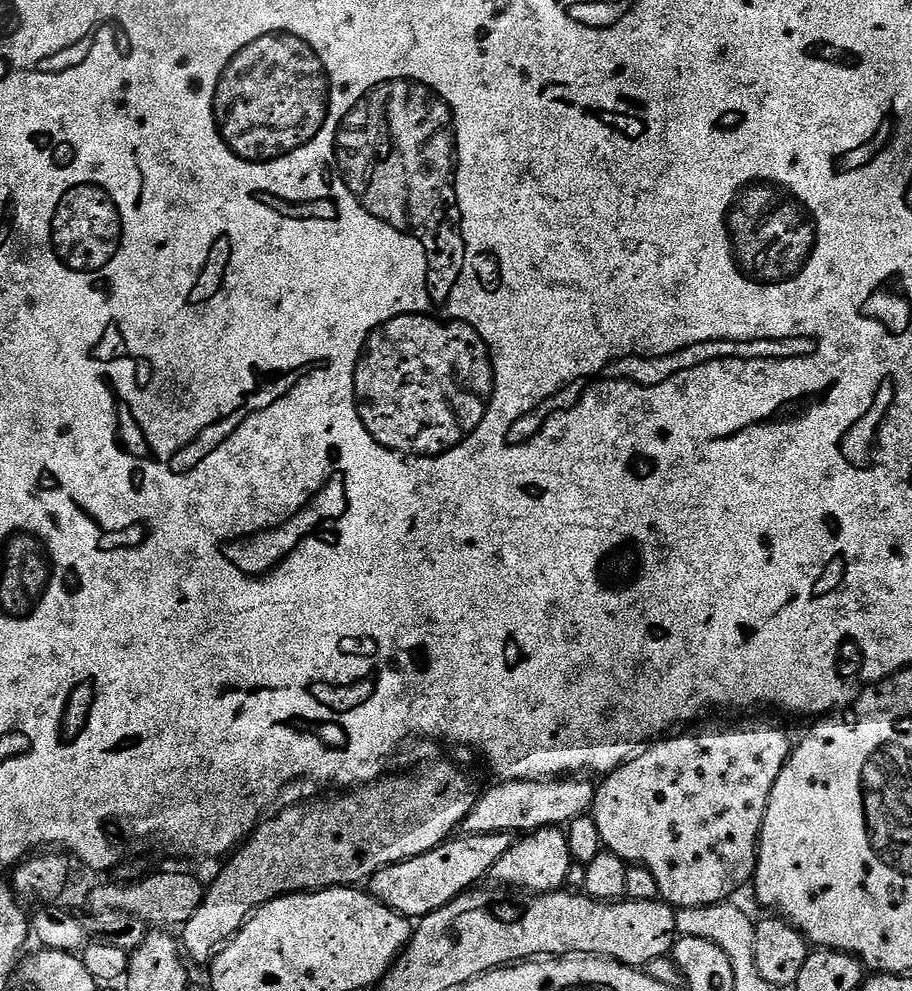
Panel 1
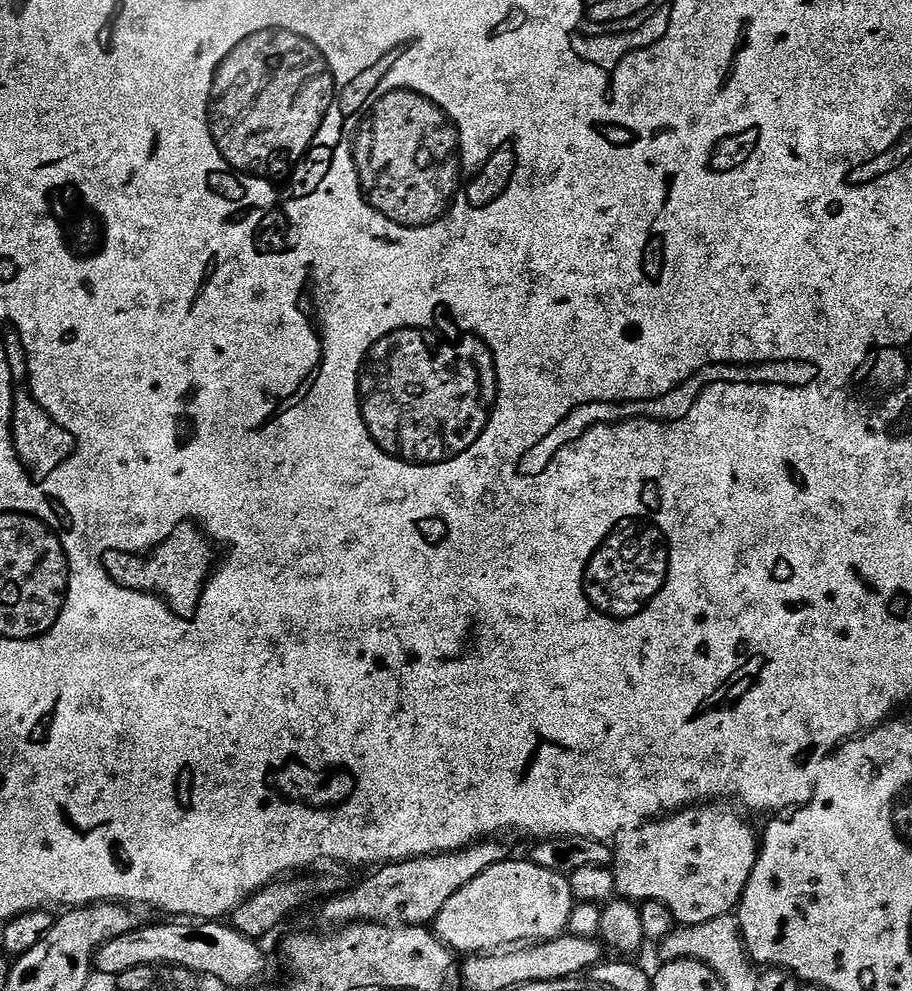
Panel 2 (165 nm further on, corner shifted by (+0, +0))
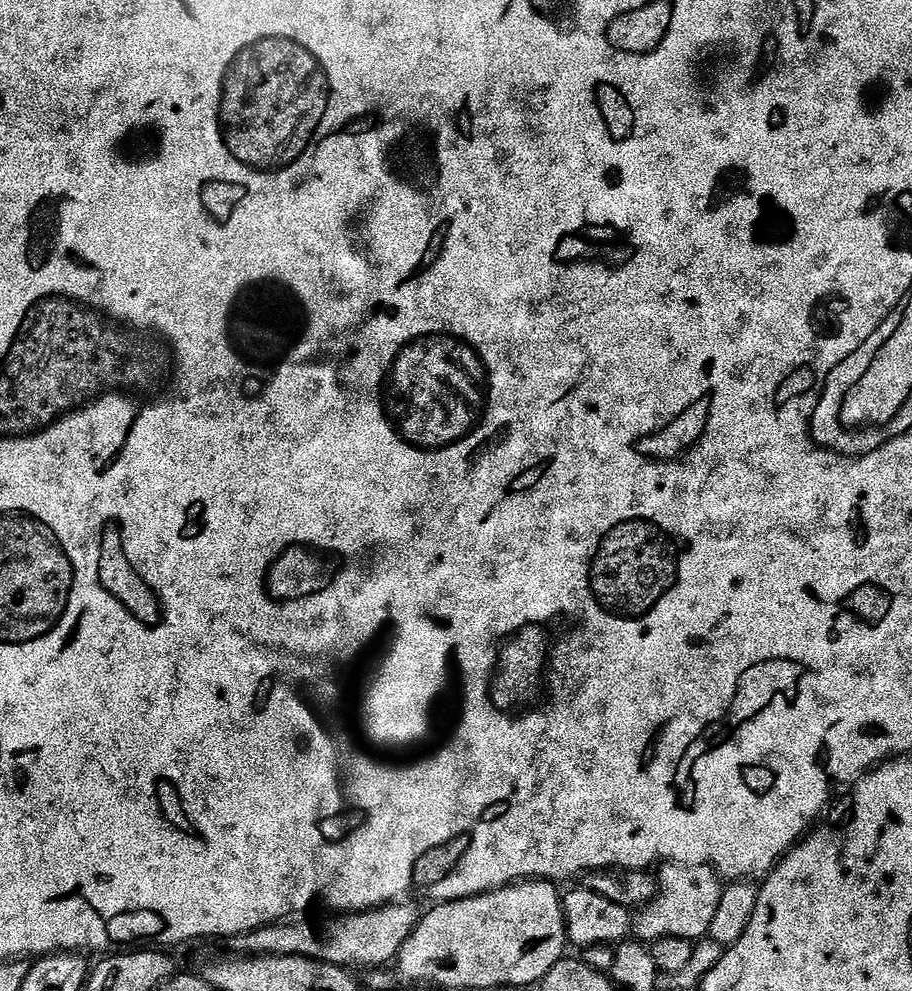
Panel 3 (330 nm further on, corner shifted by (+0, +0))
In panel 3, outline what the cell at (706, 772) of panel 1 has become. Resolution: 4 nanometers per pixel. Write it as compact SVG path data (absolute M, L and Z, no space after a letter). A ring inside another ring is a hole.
M668 862L659 869L661 872L658 872L658 894L634 916L634 936L637 941L655 942L673 936L696 942L709 935L714 914L724 892L721 877L712 870L699 876L684 867L688 866Z

